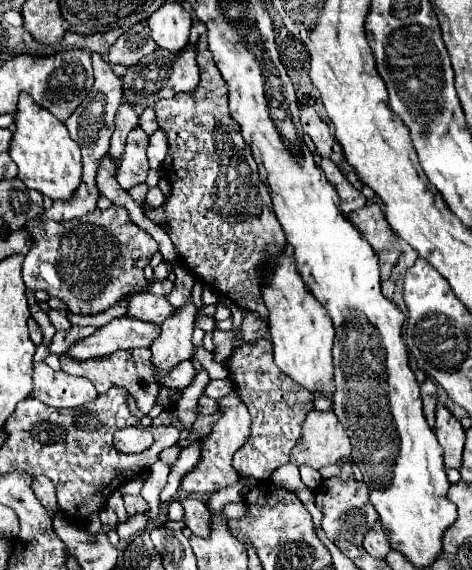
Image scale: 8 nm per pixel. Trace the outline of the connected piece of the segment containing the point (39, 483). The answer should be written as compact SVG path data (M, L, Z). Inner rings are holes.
M37 477L35 483L33 483L33 489L35 489L37 499L45 505L45 509L47 509L47 511L55 511L55 507L57 507L57 497L55 497L55 487L53 487L51 479L47 479L47 477Z

